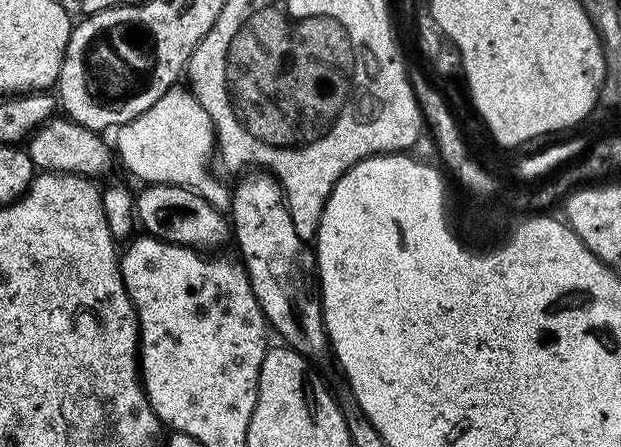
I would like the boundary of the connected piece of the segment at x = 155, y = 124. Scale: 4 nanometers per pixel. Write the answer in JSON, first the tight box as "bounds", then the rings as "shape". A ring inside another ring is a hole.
{"bounds":[116,86,222,205],"shape":[[[175,86],[169,88],[167,92],[161,96],[156,102],[152,102],[152,106],[148,106],[148,110],[144,110],[144,114],[140,114],[136,118],[132,118],[127,124],[120,124],[116,129],[116,135],[118,135],[118,148],[116,144],[116,156],[122,159],[122,164],[135,176],[136,179],[142,180],[138,182],[145,182],[146,184],[175,184],[181,188],[193,188],[198,191],[199,194],[204,197],[209,204],[217,205],[218,195],[222,192],[222,184],[213,176],[212,173],[206,169],[206,163],[212,160],[212,157],[216,152],[216,141],[214,139],[214,123],[212,118],[208,118],[208,110],[204,110],[204,106],[200,106],[200,102],[195,98],[193,91],[186,86]]]}

